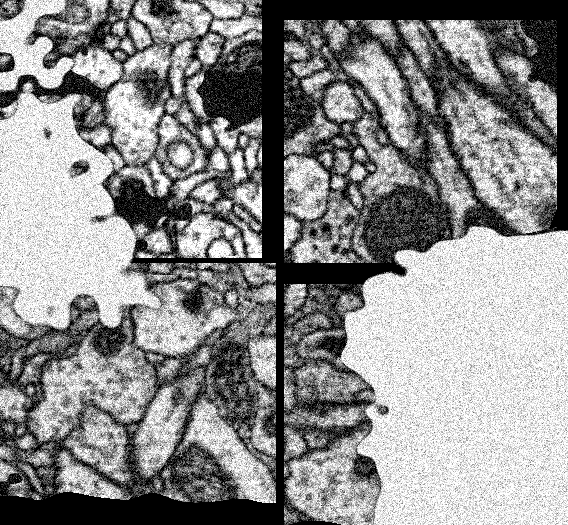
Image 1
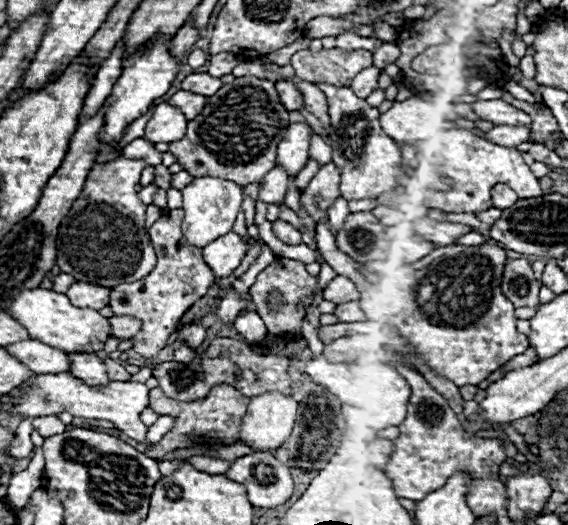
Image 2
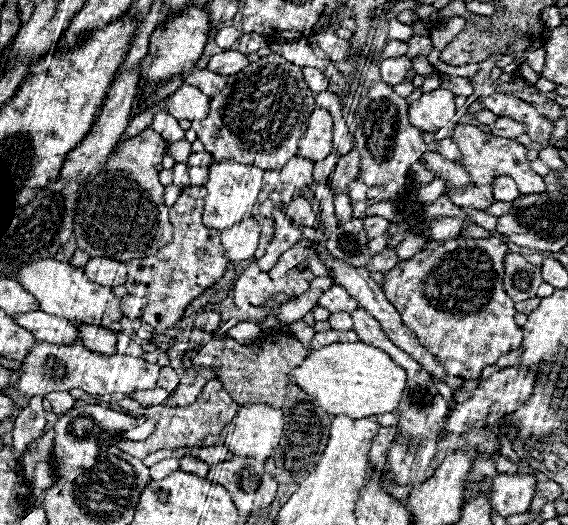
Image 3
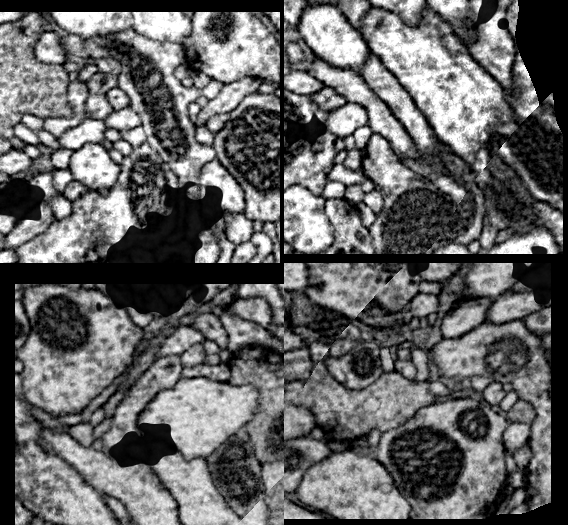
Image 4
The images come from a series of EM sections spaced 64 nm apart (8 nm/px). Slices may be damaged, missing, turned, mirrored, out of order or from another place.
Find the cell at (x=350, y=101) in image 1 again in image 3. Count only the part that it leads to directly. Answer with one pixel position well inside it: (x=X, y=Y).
(x=187, y=103)

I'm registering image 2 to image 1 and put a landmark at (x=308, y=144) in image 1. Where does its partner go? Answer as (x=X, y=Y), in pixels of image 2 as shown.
(x=202, y=163)

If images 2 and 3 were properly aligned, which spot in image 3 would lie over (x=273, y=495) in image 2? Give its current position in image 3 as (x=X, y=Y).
(x=259, y=499)

